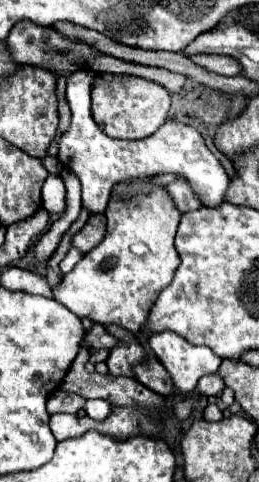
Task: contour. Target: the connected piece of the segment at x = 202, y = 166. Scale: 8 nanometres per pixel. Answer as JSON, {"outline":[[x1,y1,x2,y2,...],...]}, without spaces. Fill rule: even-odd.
{"outline":[[80,69,67,80,67,102,71,106,71,126,57,140,57,160,77,174,83,186,83,208,89,214,105,214,111,190,117,182,133,178,151,178,157,174,179,174,185,178,199,202,207,208,217,208,225,202,229,176,221,162,207,148,205,136,193,124,167,120,155,134,143,140,109,138,91,116,91,86,95,72]]}

